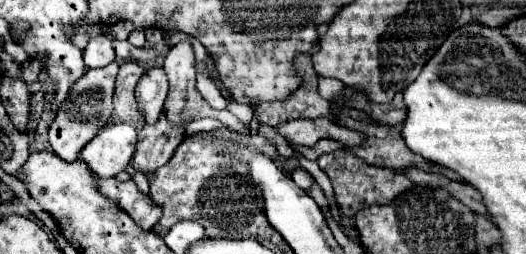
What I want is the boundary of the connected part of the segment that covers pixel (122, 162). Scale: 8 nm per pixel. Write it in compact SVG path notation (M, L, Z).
M115 123L99 131L81 151L81 159L101 177L121 173L133 159L137 131L127 123Z

